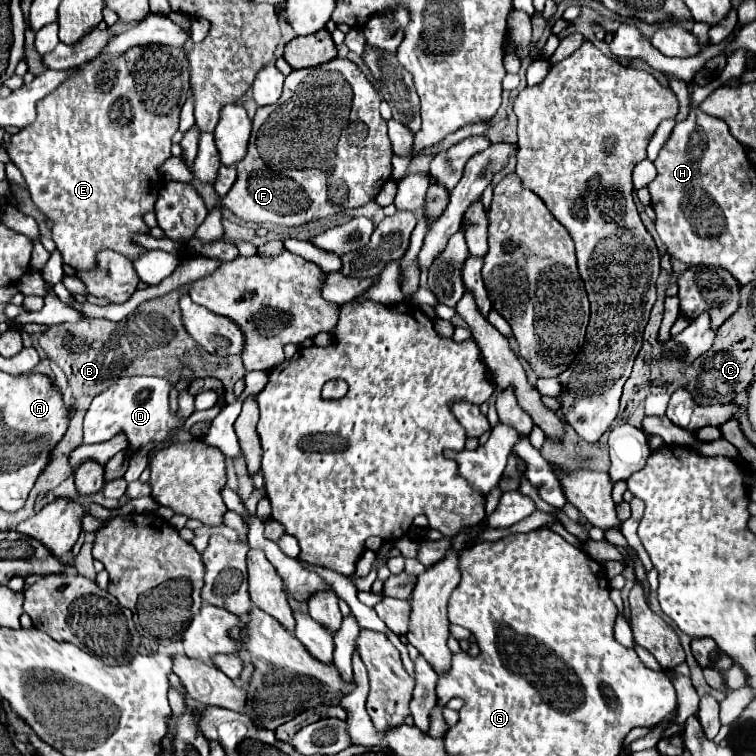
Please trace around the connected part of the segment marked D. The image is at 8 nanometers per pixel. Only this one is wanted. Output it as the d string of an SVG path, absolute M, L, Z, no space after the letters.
M121 378L117 388L109 386L107 392L93 398L83 418L83 444L105 442L119 432L127 436L135 450L145 446L149 440L155 440L155 444L159 444L159 440L167 440L169 432L183 424L183 418L175 418L175 414L169 412L169 392L169 378Z

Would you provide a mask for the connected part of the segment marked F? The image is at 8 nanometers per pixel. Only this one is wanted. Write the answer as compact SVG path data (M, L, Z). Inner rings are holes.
M333 58L315 68L293 70L285 78L281 98L271 106L257 108L249 152L237 164L237 182L221 200L221 206L245 222L301 226L375 200L381 186L391 178L393 156L387 122L379 114L379 102L379 92L351 60Z

